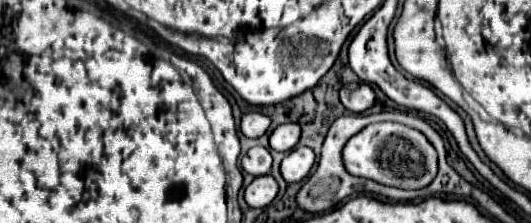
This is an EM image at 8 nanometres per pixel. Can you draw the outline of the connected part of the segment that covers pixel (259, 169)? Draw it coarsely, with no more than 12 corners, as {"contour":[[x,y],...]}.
{"contour":[[254,146],[242,158],[242,168],[264,176],[272,168],[266,148]]}

